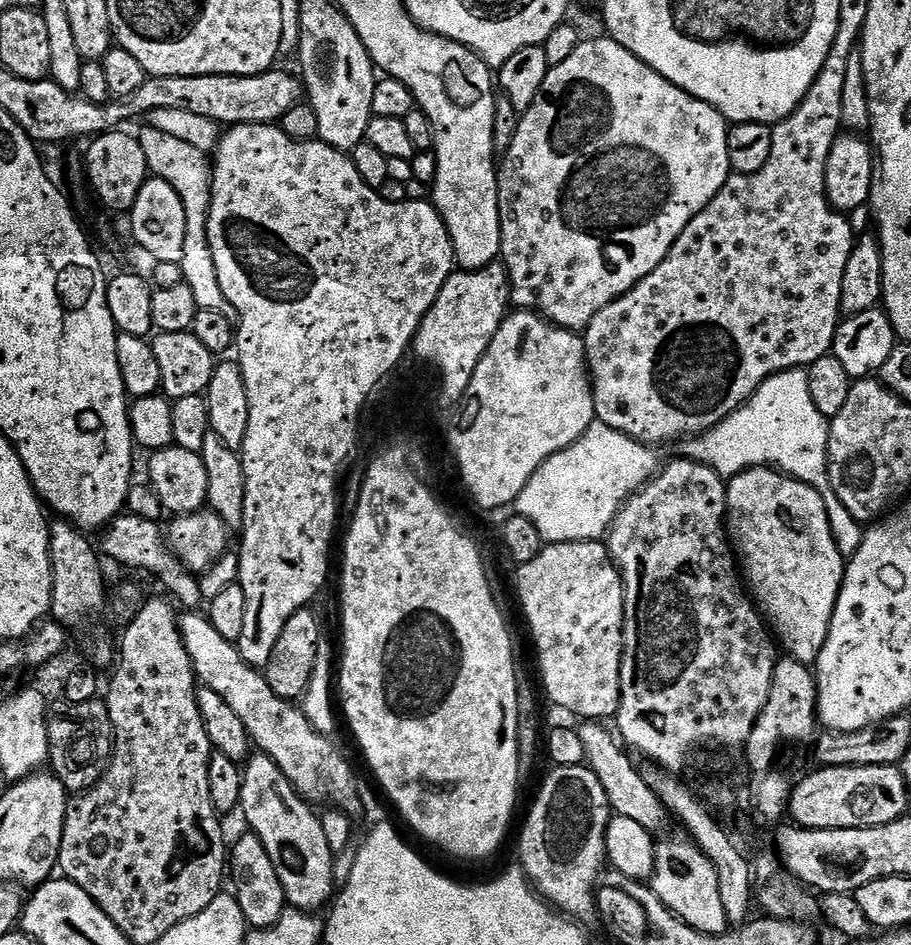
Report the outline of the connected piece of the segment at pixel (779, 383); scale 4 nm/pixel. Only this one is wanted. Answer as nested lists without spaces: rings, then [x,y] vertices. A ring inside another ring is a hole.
[[[791,368],[785,372],[774,374],[758,386],[758,390],[753,394],[742,407],[734,410],[718,426],[714,426],[708,432],[703,432],[701,436],[689,436],[679,445],[679,455],[685,460],[693,460],[710,470],[714,470],[719,476],[731,478],[737,476],[739,472],[746,471],[747,468],[774,468],[792,476],[795,480],[801,480],[803,484],[809,484],[826,502],[826,514],[830,518],[830,526],[834,534],[834,542],[838,550],[845,558],[852,556],[858,550],[862,542],[865,529],[861,521],[856,520],[846,506],[834,494],[832,487],[828,485],[828,426],[829,417],[818,414],[818,406],[814,406],[814,398],[810,398],[810,382],[808,373],[803,368]]]

